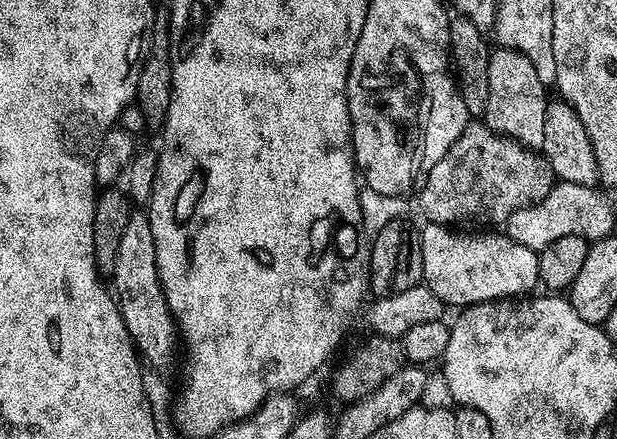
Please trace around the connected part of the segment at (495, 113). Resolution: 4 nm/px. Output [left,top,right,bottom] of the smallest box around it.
[483,48,550,148]

